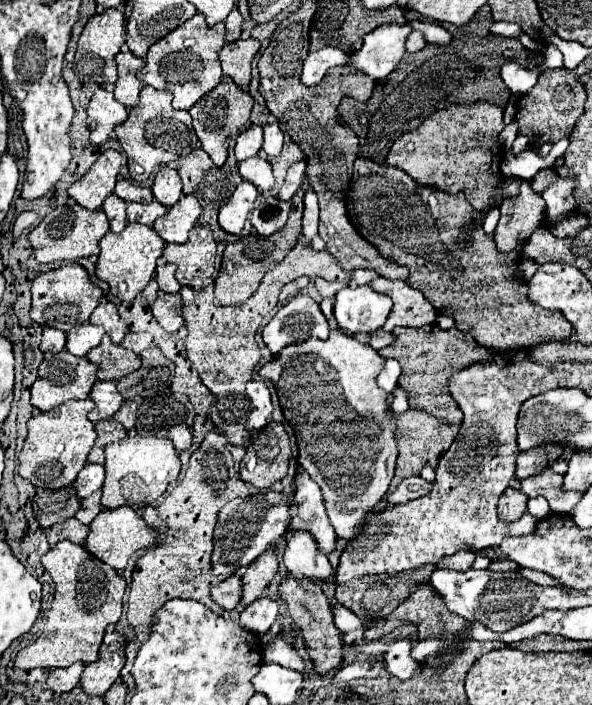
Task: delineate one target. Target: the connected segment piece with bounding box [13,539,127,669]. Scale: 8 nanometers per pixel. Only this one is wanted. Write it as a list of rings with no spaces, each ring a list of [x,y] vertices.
[[[61,541],[51,547],[43,557],[41,563],[45,571],[51,575],[55,583],[55,597],[53,605],[47,615],[45,631],[23,651],[19,651],[13,667],[17,669],[35,669],[35,667],[69,667],[77,661],[93,663],[97,659],[99,645],[103,641],[105,629],[115,625],[121,617],[123,607],[123,593],[125,593],[125,579],[105,565],[103,561],[95,559],[83,545]]]

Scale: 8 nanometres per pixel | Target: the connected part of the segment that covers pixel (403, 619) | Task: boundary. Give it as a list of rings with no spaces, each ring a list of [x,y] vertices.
[[[425,583],[419,585],[419,589],[387,617],[387,623],[382,627],[366,629],[364,638],[382,638],[401,627],[403,623],[413,623],[419,631],[419,637],[435,637],[439,633],[461,633],[463,629],[467,629],[467,621],[463,617],[451,615],[443,599],[435,595],[433,589]]]

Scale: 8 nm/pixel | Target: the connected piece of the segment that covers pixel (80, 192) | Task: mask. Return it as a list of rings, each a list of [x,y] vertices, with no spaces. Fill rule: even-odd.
[[[115,149],[103,151],[99,159],[91,165],[91,169],[69,187],[69,197],[91,211],[99,209],[103,199],[113,193],[119,167],[121,155]]]

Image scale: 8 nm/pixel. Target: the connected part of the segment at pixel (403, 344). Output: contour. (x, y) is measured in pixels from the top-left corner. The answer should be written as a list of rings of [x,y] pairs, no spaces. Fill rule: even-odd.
[[[436,324],[424,325],[421,329],[401,327],[401,329],[395,329],[393,335],[395,335],[395,343],[381,349],[379,353],[385,359],[397,359],[401,363],[403,373],[401,373],[399,385],[403,385],[407,389],[409,405],[423,409],[423,411],[435,415],[437,419],[459,425],[463,421],[463,413],[447,389],[449,377],[451,377],[451,373],[465,369],[469,365],[491,363],[495,351],[479,345],[473,339],[473,335],[469,335],[469,333],[461,333],[455,327],[443,330]]]

